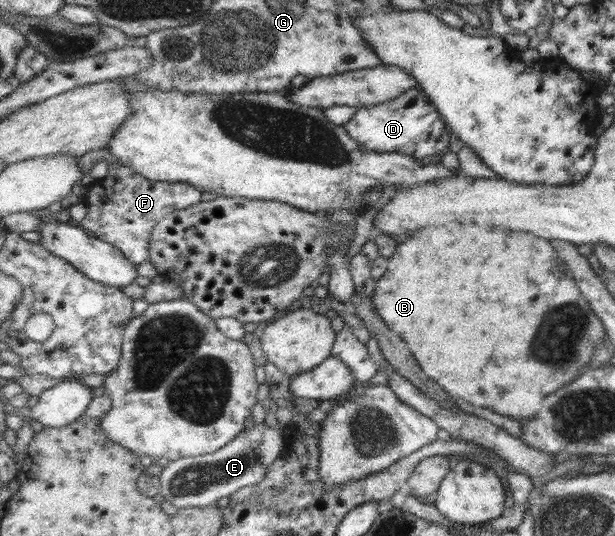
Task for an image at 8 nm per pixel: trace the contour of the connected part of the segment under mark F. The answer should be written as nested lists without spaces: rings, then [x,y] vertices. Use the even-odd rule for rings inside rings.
[[[122,164],[108,169],[104,178],[93,181],[85,198],[87,213],[81,221],[89,233],[119,247],[134,263],[150,257],[150,238],[154,227],[167,215],[192,207],[202,201],[202,190],[186,182],[164,182],[148,179],[134,168]]]

